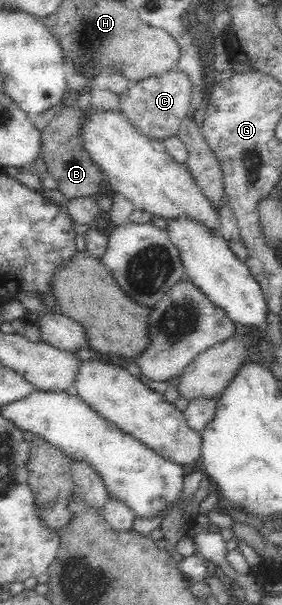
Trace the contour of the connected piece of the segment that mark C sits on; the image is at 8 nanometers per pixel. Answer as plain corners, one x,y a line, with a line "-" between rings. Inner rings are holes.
175,69
130,84
128,90
119,95
120,111
142,135
162,141
166,137
176,136
179,132
180,124
186,118
192,101
191,95
188,74

